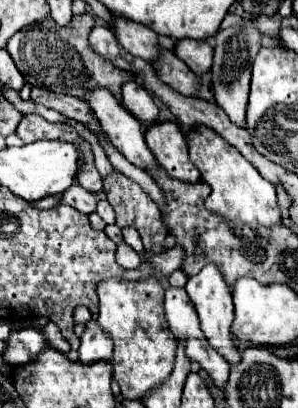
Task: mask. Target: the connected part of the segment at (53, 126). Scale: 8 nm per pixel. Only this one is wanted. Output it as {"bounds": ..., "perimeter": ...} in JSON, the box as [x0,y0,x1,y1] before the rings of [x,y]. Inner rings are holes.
{"bounds":[17,115,79,147],"perimeter":[[[25,115],[17,127],[17,135],[25,143],[41,141],[41,139],[61,139],[79,147],[79,133],[63,123],[49,123],[39,115]]]}

